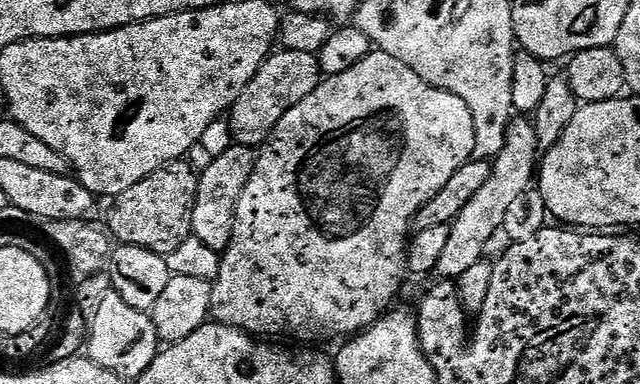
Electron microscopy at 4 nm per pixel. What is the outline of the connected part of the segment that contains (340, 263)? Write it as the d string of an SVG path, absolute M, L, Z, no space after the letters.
M372 50L368 56L362 58L360 62L354 63L350 70L345 70L342 74L334 74L327 78L321 79L320 85L317 86L310 94L306 94L306 98L302 98L302 102L298 102L298 106L294 106L290 110L286 110L286 114L282 118L282 122L278 122L278 126L273 130L265 144L259 149L256 165L254 166L254 174L250 174L250 182L246 182L246 190L242 190L242 198L238 198L238 206L236 207L236 217L234 218L234 234L230 246L221 255L222 270L218 270L218 278L212 285L212 310L211 319L217 324L225 324L230 328L237 328L240 332L246 332L250 336L257 338L272 338L268 336L285 336L288 340L301 340L304 346L320 346L323 340L336 340L341 338L351 338L364 331L365 328L372 327L381 316L385 315L393 307L392 299L396 296L396 291L400 288L400 283L406 277L406 249L410 243L410 229L412 220L418 214L418 210L422 210L422 206L426 206L426 202L430 202L434 198L434 194L438 194L438 190L442 190L442 186L446 186L446 182L450 182L450 178L454 178L454 174L460 167L467 164L474 157L474 146L476 145L476 135L474 134L474 114L470 114L470 106L466 106L466 102L462 102L462 98L458 98L458 94L450 94L441 88L430 86L422 78L418 78L418 74L414 74L414 70L410 70L410 66L406 66L406 62L398 62L398 58L390 58L390 54L379 50Z

